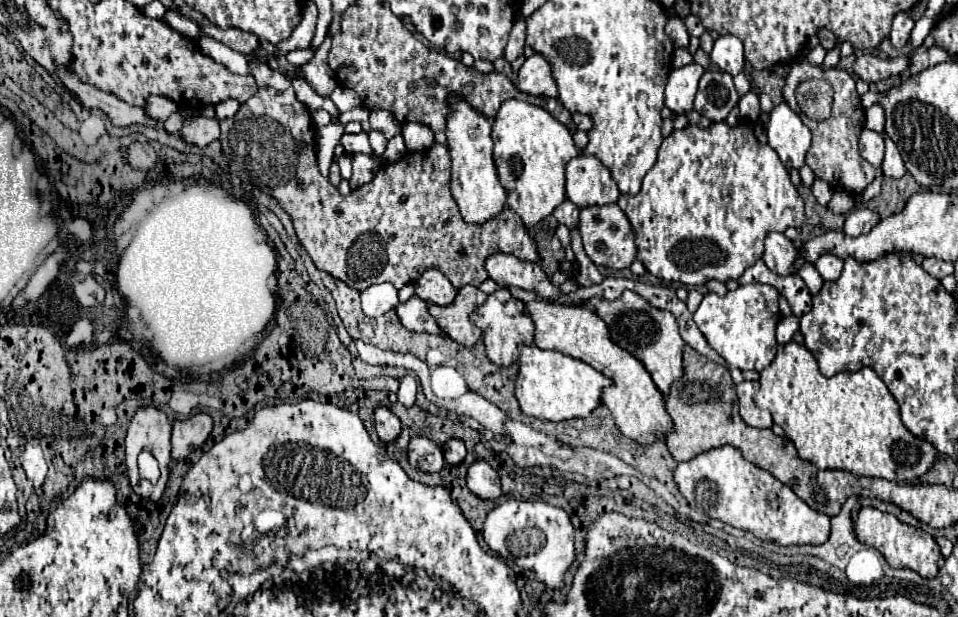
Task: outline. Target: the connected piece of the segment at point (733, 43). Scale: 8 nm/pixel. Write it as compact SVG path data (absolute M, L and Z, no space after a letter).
M726 34L714 42L714 50L710 54L712 62L730 76L736 76L744 68L744 46L740 38Z

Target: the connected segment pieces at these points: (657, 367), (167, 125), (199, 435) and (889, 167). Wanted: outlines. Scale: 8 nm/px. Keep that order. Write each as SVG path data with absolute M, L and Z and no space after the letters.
M626 290L614 302L592 298L588 304L608 324L612 338L646 366L646 370L650 372L654 384L658 386L658 390L662 394L666 394L670 390L674 380L682 378L682 374L684 374L684 366L682 366L684 340L678 332L676 318L668 310L658 310L658 308L650 306L642 296L638 296L636 292L630 292L630 290Z
M174 112L166 122L164 122L164 130L168 132L168 134L174 134L174 132L180 132L180 128L182 128L182 122L184 122L184 116L182 114L178 114L178 112Z
M204 412L186 420L176 420L172 428L172 458L184 460L212 432L212 418Z
M884 134L884 144L886 144L886 158L882 162L882 172L884 176L890 176L890 178L902 178L906 174L906 168L904 168L904 162L902 162L902 156L896 148L896 144Z

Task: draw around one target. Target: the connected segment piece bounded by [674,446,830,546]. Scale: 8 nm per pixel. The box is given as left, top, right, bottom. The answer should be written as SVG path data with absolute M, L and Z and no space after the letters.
M722 446L722 448L716 448L716 450L708 450L708 452L702 452L688 462L680 462L676 472L674 472L674 480L678 484L680 494L692 506L692 512L696 512L694 518L689 516L690 519L703 524L703 531L707 534L710 534L710 524L708 522L714 519L734 526L734 528L748 530L756 538L776 542L780 546L802 546L802 544L814 544L816 546L816 544L826 542L828 536L830 536L830 518L826 514L812 510L804 500L800 500L786 484L776 480L770 472L766 472L766 470L754 466L752 462L744 460L740 450L734 448L734 446Z

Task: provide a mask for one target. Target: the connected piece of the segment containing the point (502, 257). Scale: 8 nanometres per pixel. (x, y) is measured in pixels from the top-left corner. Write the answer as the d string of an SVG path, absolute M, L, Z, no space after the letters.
M492 254L486 258L484 268L498 286L516 286L522 290L534 290L542 300L558 300L560 288L556 288L536 262L524 262L510 254Z

